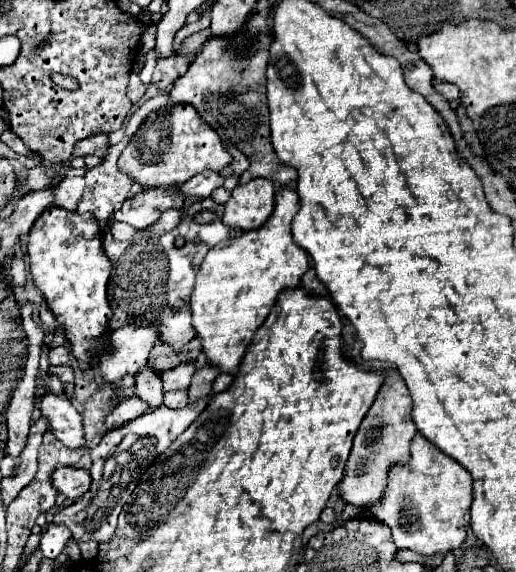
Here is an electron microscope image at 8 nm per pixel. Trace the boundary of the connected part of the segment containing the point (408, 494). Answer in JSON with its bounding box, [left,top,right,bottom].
[370,433,472,553]

